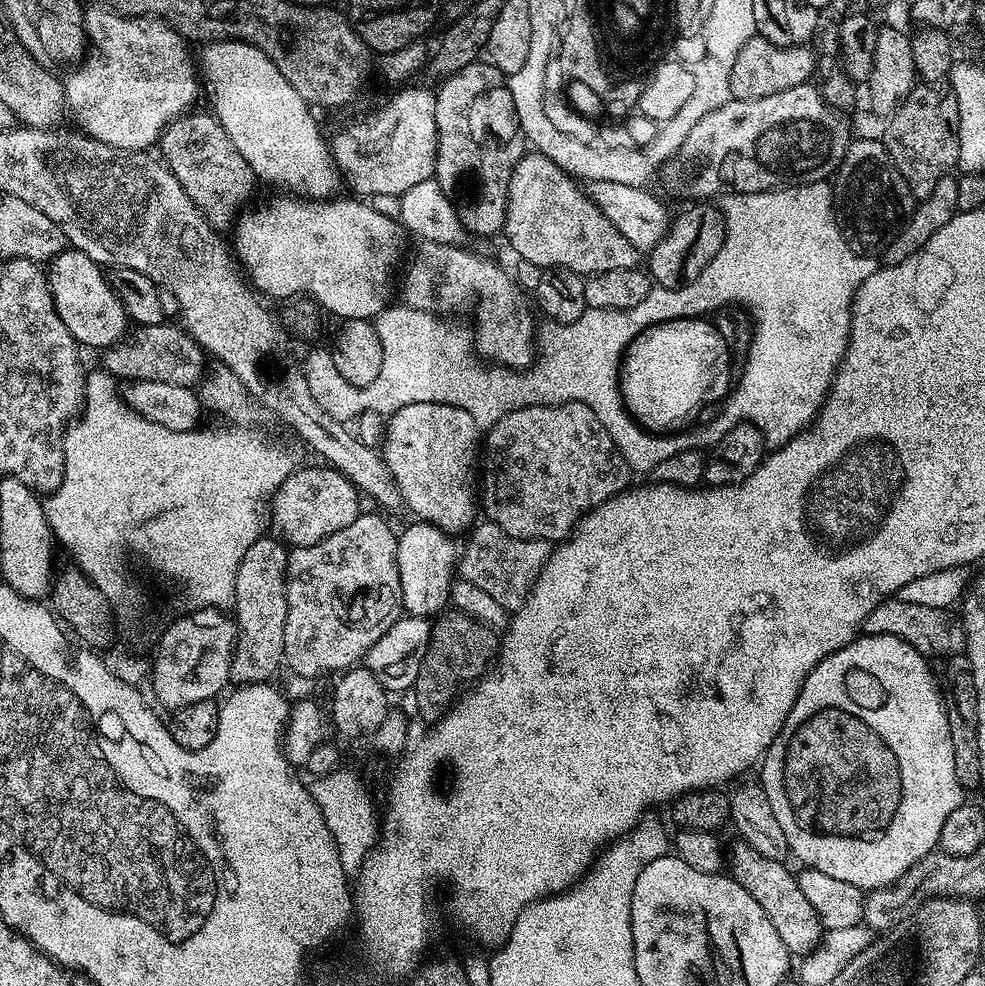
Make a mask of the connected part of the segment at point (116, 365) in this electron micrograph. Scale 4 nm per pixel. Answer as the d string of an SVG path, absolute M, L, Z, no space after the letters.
M165 322L137 327L136 332L134 330L125 340L113 345L103 353L105 371L111 373L118 380L126 378L125 381L128 382L142 380L169 383L172 386L186 386L191 389L197 387L206 372L206 365L204 366L206 353L200 344L179 325L172 326L170 324L170 322Z

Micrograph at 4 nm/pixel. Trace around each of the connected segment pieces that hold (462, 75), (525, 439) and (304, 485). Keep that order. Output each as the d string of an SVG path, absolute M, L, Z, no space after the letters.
M473 62L445 79L440 93L435 93L436 106L436 174L440 189L456 205L456 213L464 223L465 233L492 236L503 233L508 209L508 187L516 163L526 152L526 137L520 130L520 119L512 101L512 91L507 86L504 73L491 62Z
M568 400L564 404L529 404L513 412L507 412L493 428L487 429L486 439L482 444L482 476L484 480L484 512L491 523L497 524L506 534L510 534L519 540L546 540L549 542L564 542L571 537L574 529L579 525L582 517L611 500L612 497L620 495L633 483L633 469L628 467L624 461L624 455L616 449L616 444L610 438L610 434L598 422L594 410L577 400Z
M322 467L308 468L289 476L270 500L270 524L272 520L281 541L289 540L289 545L297 548L322 542L330 534L350 526L350 522L354 522L362 512L362 496L355 484L333 467Z

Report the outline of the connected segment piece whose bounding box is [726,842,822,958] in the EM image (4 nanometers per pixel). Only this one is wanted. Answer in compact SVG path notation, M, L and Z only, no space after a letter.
M736 842L732 853L727 853L726 868L731 877L742 886L746 893L762 906L767 918L770 918L771 925L778 930L778 935L788 948L793 957L803 958L814 951L819 944L822 935L820 919L814 914L814 908L810 902L806 902L806 894L796 881L797 873L788 869L789 865L782 860L766 858L758 854L750 845L743 842Z

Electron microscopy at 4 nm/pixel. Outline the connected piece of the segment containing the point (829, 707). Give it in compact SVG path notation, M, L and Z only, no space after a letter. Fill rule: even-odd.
M861 635L846 647L839 648L834 654L818 662L818 666L814 666L814 670L806 678L782 730L762 757L758 776L759 783L766 790L766 798L770 798L770 806L774 806L774 818L778 818L782 834L786 834L789 853L793 857L804 856L804 868L830 874L830 878L850 882L861 890L875 890L896 883L907 868L913 867L939 845L942 822L946 822L950 810L962 803L962 789L958 778L954 778L954 746L950 746L946 700L945 697L944 700L940 697L928 664L926 657L914 650L914 646L902 642L902 638Z

